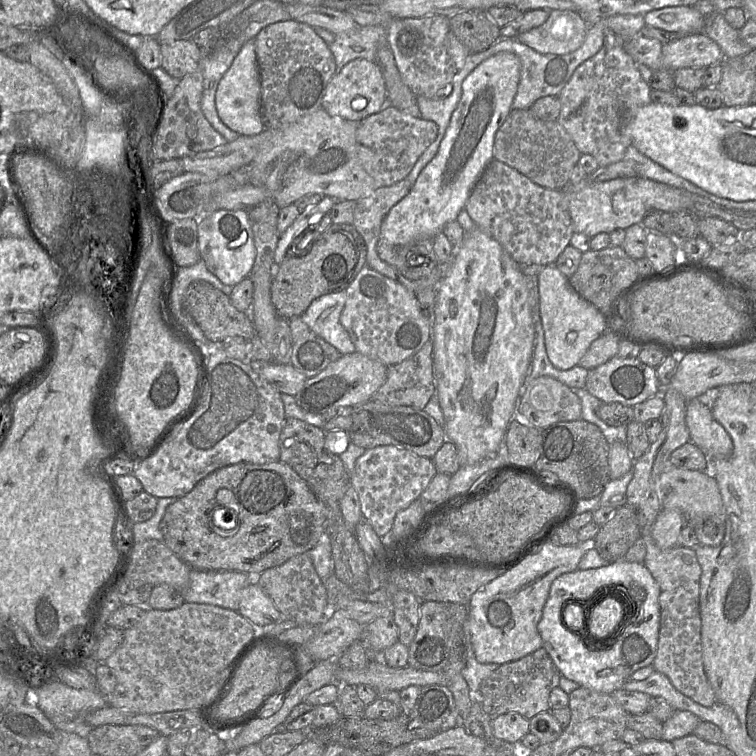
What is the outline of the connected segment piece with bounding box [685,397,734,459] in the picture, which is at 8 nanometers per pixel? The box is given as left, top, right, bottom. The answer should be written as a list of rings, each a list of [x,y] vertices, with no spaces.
[[[697,397],[686,405],[686,423],[690,440],[700,447],[711,459],[731,456],[733,441],[725,428],[714,418],[711,408]]]

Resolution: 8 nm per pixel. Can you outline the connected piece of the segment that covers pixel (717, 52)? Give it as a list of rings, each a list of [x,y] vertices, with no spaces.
[[[704,33],[689,34],[663,45],[663,69],[670,72],[680,68],[703,67],[723,63],[720,46]]]

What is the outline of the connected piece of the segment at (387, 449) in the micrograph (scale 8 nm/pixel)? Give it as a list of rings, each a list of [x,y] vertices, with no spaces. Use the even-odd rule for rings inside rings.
[[[384,445],[366,449],[357,459],[350,473],[350,485],[359,497],[363,518],[386,542],[397,513],[419,499],[436,474],[432,459],[396,446]]]

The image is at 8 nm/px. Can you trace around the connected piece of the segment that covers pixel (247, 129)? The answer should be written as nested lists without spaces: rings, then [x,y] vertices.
[[[248,40],[240,49],[231,67],[219,82],[215,104],[222,122],[239,135],[253,136],[264,131],[260,115],[261,83],[256,56],[256,41]]]

